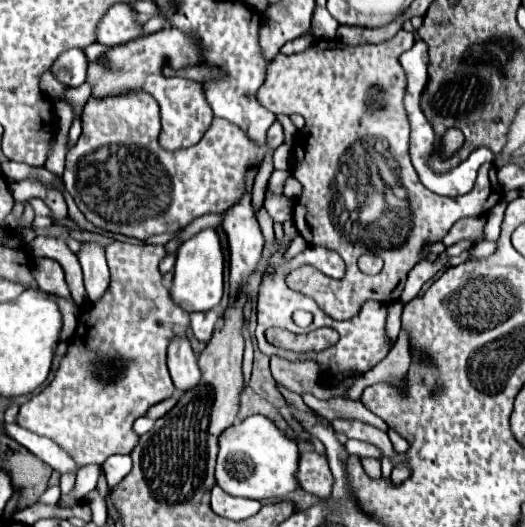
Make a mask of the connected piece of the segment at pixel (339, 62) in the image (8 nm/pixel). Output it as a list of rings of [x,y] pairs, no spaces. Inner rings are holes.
[[[400,30],[392,40],[380,44],[348,46],[340,40],[316,40],[306,52],[292,56],[278,54],[272,60],[272,68],[268,68],[268,80],[258,92],[260,104],[270,112],[300,114],[306,120],[292,150],[292,176],[304,186],[293,209],[293,221],[296,218],[301,236],[310,236],[308,242],[326,246],[342,256],[346,262],[346,276],[344,280],[332,280],[322,276],[316,268],[305,265],[290,272],[286,284],[314,298],[318,308],[336,320],[346,320],[356,314],[364,300],[398,300],[408,272],[420,260],[424,244],[440,242],[458,220],[480,216],[502,200],[494,164],[484,164],[478,170],[474,188],[456,198],[430,192],[416,176],[408,152],[410,124],[404,108],[406,74],[398,60],[400,54],[412,46],[414,34],[406,30]],[[372,86],[380,88],[380,104],[370,104],[368,90]],[[364,252],[374,252],[384,258],[380,274],[368,276],[360,272],[356,260]]]

